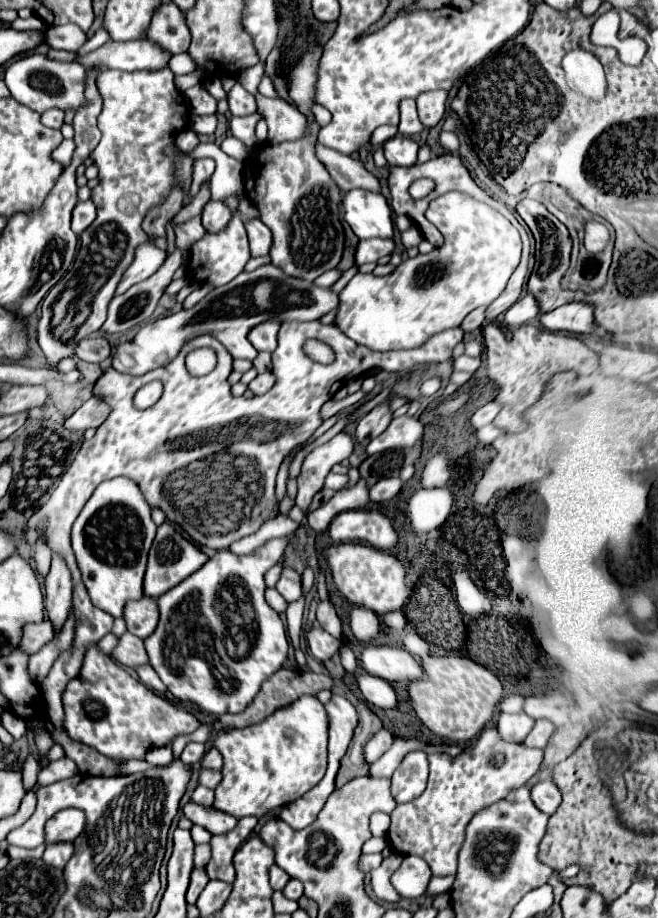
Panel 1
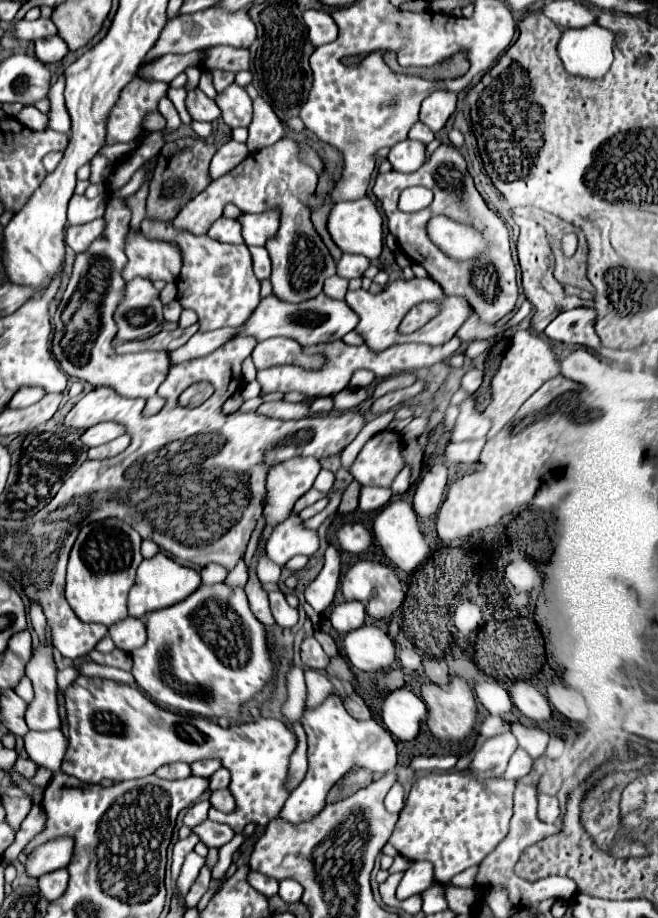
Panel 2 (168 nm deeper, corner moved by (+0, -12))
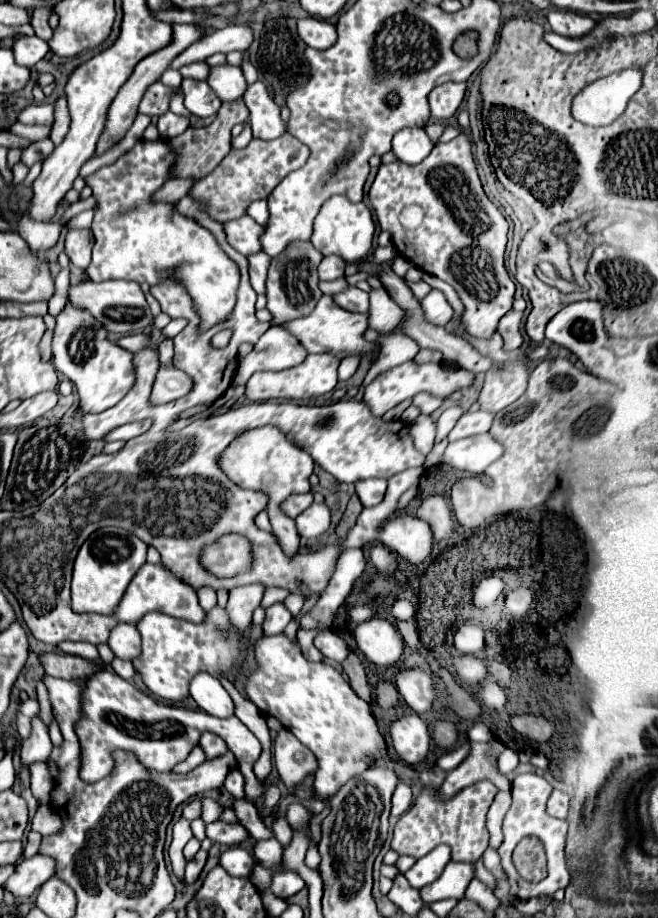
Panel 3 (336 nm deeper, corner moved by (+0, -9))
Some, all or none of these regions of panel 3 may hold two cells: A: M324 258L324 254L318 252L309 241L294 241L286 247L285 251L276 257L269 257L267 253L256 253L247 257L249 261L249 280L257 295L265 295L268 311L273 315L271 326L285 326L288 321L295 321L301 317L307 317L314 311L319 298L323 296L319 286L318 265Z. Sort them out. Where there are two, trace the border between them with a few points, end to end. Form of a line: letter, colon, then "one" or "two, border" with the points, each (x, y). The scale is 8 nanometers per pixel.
A: two, border (271, 258), (266, 273), (265, 295)

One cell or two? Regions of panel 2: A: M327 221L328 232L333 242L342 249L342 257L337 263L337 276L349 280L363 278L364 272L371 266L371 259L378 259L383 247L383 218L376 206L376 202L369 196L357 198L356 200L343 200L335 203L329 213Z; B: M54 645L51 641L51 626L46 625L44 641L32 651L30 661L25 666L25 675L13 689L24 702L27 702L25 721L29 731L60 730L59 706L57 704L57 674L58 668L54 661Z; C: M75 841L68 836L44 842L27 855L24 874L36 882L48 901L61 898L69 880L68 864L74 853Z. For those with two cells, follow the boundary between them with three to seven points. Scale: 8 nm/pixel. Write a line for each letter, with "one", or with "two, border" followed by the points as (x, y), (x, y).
A: two, border (343, 253), (357, 253), (365, 255), (370, 259)
B: two, border (25, 674), (32, 684), (34, 692), (29, 704)
C: two, border (66, 868), (60, 867), (57, 870), (47, 871), (35, 881)

